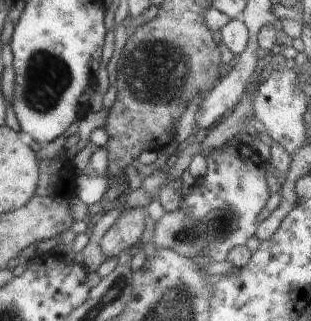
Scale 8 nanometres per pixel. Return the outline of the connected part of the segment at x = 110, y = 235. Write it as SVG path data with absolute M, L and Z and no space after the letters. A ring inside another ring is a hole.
M140 208L124 209L118 220L102 236L102 254L105 257L119 256L127 252L131 246L139 246L146 222L146 215Z

